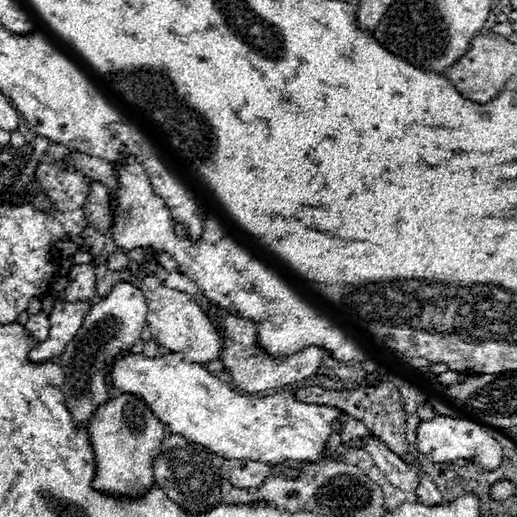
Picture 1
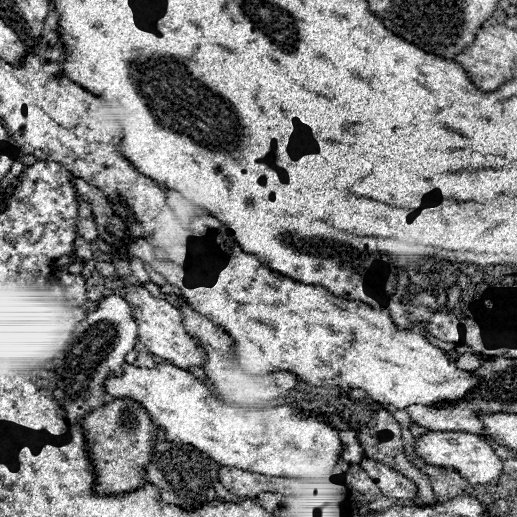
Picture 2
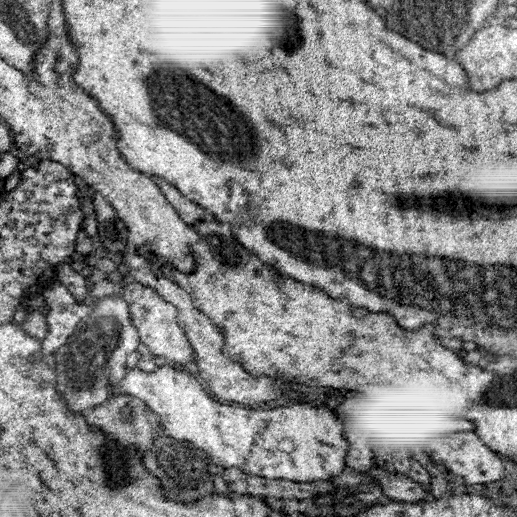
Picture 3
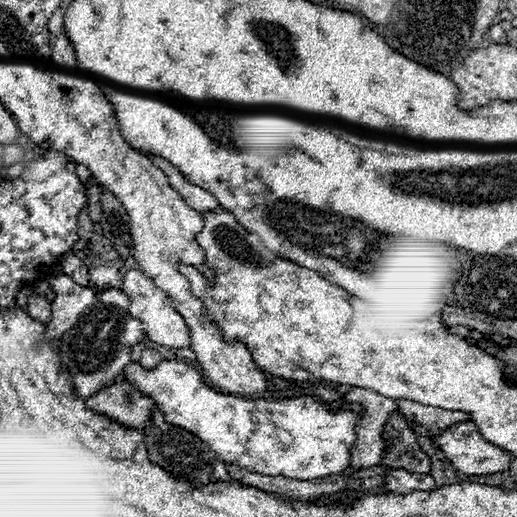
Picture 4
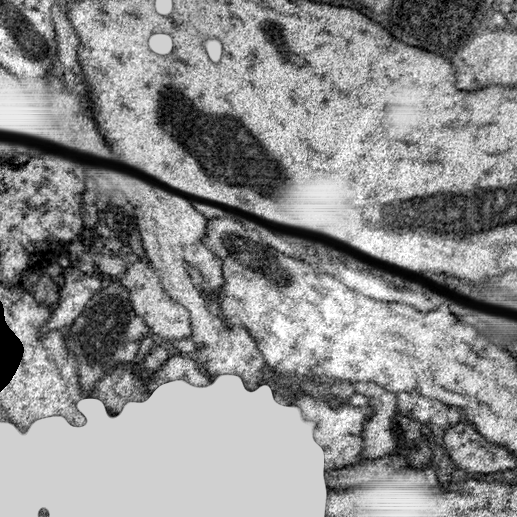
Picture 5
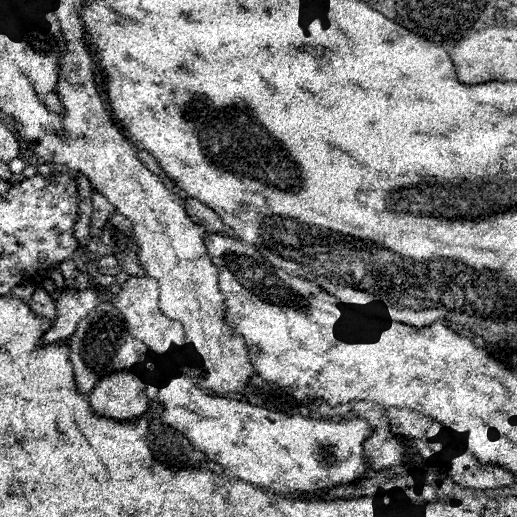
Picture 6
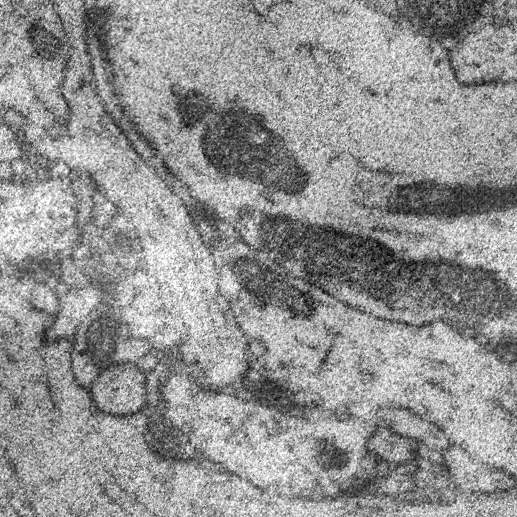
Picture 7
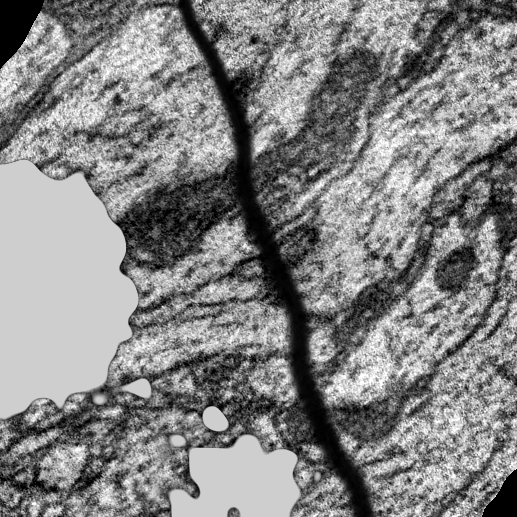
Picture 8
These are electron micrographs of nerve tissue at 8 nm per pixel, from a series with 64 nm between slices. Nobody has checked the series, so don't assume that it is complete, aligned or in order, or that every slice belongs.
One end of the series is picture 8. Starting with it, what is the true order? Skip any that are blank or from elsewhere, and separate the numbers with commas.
8, 7, 6, 5, 4, 3, 2, 1

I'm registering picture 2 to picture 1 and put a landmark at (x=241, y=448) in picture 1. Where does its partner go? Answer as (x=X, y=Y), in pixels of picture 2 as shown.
(x=235, y=455)

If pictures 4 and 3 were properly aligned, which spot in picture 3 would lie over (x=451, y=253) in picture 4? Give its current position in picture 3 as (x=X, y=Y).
(x=449, y=265)

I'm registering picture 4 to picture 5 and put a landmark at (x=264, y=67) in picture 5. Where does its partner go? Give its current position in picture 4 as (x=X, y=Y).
(x=265, y=73)

